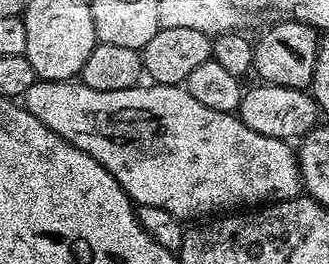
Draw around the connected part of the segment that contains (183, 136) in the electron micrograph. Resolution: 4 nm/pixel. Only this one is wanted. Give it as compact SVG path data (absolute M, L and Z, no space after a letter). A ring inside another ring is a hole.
M38 79L38 81L27 91L23 98L24 108L29 110L31 115L35 115L35 119L39 119L46 127L51 131L55 131L62 139L67 143L71 143L79 151L83 151L87 155L91 155L93 159L101 164L107 171L111 171L111 175L123 187L125 193L134 203L137 205L150 205L151 207L163 207L163 211L171 211L171 215L182 219L188 219L188 217L197 217L193 219L201 219L206 215L221 215L226 211L237 211L242 207L257 207L265 202L276 203L278 201L289 201L291 198L298 196L302 192L303 186L301 184L301 166L297 164L297 154L295 152L294 146L287 141L280 141L274 137L268 137L267 135L259 135L259 131L251 131L251 127L247 127L241 122L240 116L234 115L232 113L224 113L223 111L211 111L207 107L203 107L203 103L199 103L199 99L195 99L186 89L180 85L159 85L156 83L142 83L135 89L124 89L123 91L95 91L91 87L87 87L81 80L74 79L72 81L43 81Z

